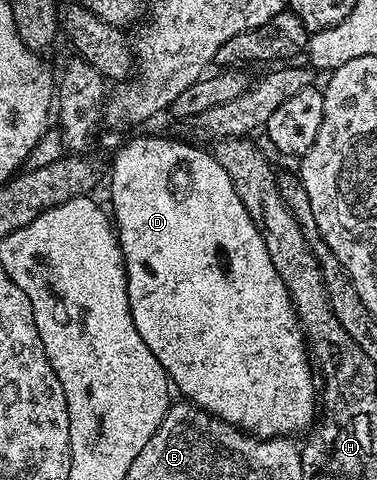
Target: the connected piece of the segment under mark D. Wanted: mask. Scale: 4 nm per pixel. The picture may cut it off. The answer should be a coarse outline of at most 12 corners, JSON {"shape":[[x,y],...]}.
{"shape":[[211,152],[112,165],[138,335],[252,434],[307,434],[292,296]]}

